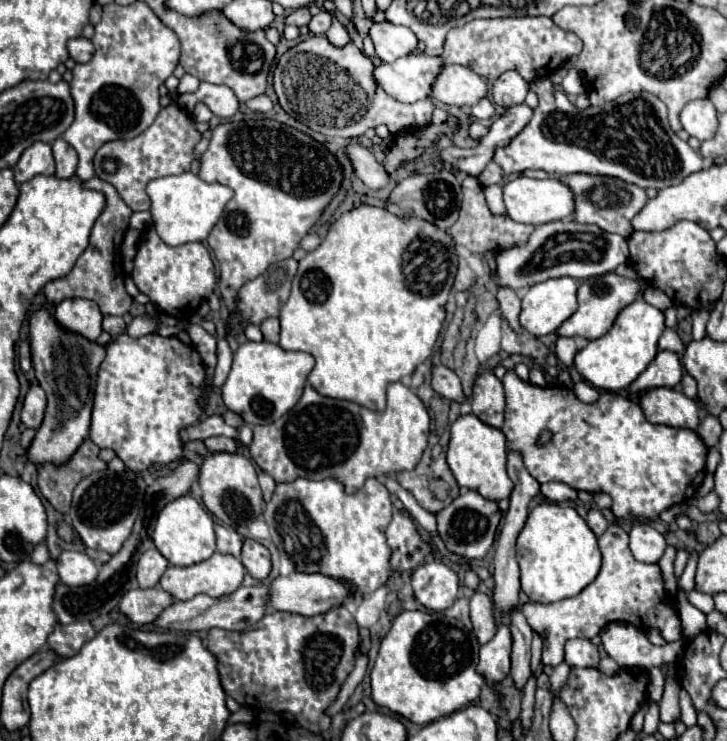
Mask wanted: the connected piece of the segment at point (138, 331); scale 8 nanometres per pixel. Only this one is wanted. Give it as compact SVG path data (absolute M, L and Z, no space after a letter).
M140 315L140 317L134 317L132 323L128 325L128 335L132 335L132 337L144 337L148 333L154 333L156 327L158 327L158 323L154 319L148 319L148 317Z

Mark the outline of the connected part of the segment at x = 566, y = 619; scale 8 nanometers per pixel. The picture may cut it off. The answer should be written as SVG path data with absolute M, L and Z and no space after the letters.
M610 525L598 539L602 553L602 567L598 577L584 587L576 597L568 597L556 603L526 603L522 607L524 617L534 633L544 641L542 663L556 667L564 661L564 643L574 637L592 639L600 633L606 623L622 621L630 623L642 631L658 629L666 641L682 639L682 627L676 609L666 601L666 591L662 583L662 573L658 565L640 563L632 557L628 549L628 533L620 525Z

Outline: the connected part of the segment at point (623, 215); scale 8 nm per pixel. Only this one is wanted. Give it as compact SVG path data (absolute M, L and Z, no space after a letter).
M566 175L560 177L576 195L576 211L574 211L574 221L578 223L594 223L602 227L608 233L618 233L622 237L630 237L634 231L632 219L634 215L648 203L648 195L642 187L626 183L616 177L598 177L598 175Z

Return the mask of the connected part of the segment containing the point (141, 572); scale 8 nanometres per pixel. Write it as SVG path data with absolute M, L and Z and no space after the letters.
M156 547L148 549L138 561L138 585L142 589L156 587L166 567L168 567L168 561L162 557L162 553Z

